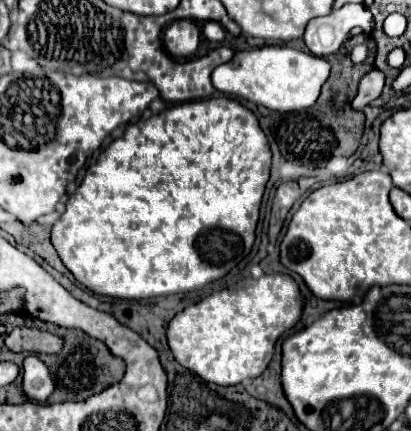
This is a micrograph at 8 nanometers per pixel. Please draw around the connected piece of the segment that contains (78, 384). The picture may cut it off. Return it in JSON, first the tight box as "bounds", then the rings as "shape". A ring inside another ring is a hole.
{"bounds":[48,330,126,402],"shape":[[[82,330],[68,332],[68,340],[64,340],[64,348],[60,350],[60,354],[48,356],[48,366],[50,366],[50,374],[54,378],[62,378],[62,396],[56,396],[62,402],[64,400],[86,400],[94,394],[100,394],[108,386],[120,382],[124,376],[124,370],[126,370],[124,360],[116,358],[100,340],[94,340],[92,336],[84,334]]]}

